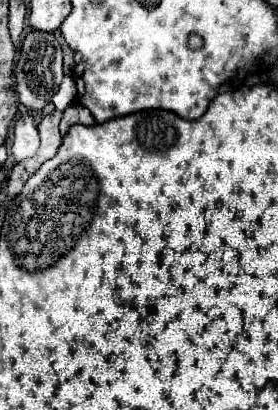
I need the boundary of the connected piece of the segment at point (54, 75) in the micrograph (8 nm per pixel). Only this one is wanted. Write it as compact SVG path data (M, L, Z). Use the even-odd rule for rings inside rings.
M32 30L30 34L26 34L24 38L24 46L20 52L20 60L16 64L16 92L20 102L34 112L40 112L42 108L46 108L54 96L54 92L58 90L60 82L64 78L62 72L62 48L58 44L58 40L54 38L54 34L50 32L40 32L40 30Z

